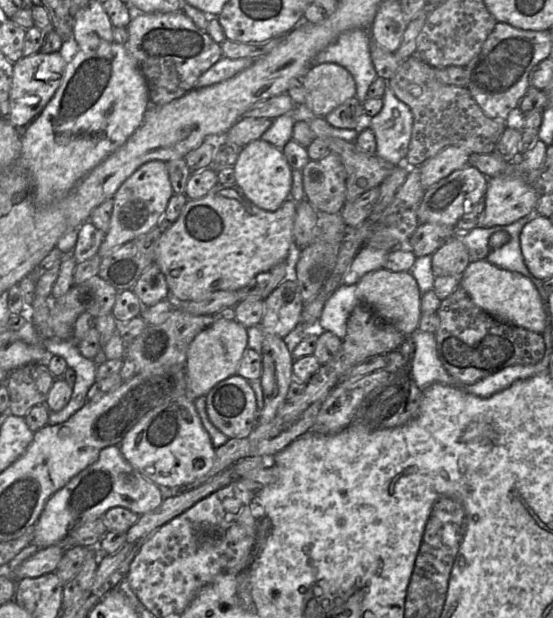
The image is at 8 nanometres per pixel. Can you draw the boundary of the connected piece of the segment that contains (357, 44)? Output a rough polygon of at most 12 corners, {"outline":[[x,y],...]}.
{"outline":[[367,29],[345,31],[311,66],[346,68],[363,103],[378,76]]}

